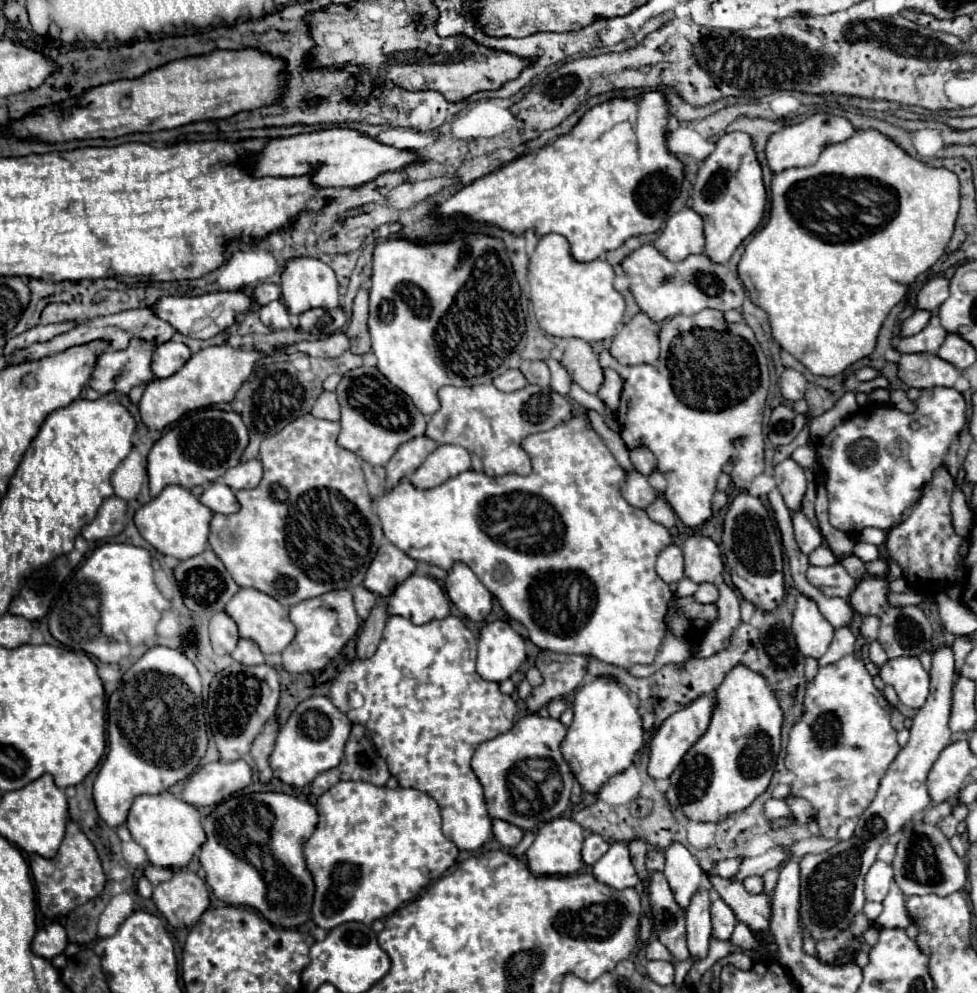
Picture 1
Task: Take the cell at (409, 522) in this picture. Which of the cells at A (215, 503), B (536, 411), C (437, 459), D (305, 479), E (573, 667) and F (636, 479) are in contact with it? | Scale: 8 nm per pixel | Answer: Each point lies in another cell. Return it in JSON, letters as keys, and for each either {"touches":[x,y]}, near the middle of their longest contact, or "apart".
{"A":"apart","B":{"touches":[524,450]},"C":{"touches":[436,485]},"D":{"touches":[380,524]},"E":{"touches":[564,653]},"F":{"touches":[625,498]}}

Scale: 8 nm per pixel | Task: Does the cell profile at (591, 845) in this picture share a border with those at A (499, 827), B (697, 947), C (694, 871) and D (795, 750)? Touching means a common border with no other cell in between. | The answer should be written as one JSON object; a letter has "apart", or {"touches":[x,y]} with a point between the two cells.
{"A":"apart","B":"apart","C":"apart","D":"apart"}

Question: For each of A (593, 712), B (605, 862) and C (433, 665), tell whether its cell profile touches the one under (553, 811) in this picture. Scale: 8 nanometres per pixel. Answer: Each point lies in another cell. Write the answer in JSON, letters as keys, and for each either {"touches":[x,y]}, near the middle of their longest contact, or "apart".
{"A":{"touches":[563,756]},"B":"apart","C":{"touches":[477,776]}}

